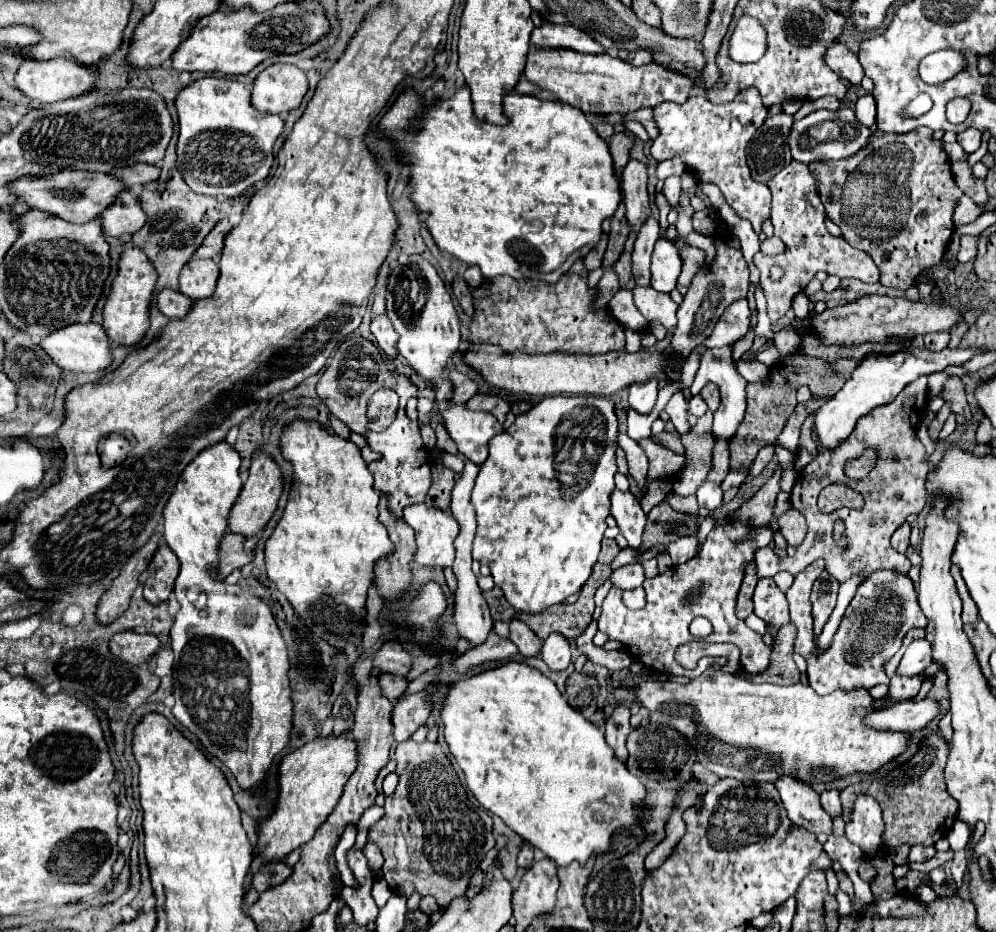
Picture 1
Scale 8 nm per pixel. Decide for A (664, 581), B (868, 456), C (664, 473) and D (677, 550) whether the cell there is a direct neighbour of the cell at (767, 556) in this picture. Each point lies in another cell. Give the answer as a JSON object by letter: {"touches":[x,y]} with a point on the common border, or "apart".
{"A":{"touches":[761,547]},"B":{"touches":[855,457]},"C":"apart","D":"apart"}

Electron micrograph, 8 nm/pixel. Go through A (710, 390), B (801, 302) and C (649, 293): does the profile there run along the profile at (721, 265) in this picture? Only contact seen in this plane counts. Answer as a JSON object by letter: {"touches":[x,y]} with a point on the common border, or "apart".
{"A":"apart","B":"apart","C":{"touches":[676,317]}}

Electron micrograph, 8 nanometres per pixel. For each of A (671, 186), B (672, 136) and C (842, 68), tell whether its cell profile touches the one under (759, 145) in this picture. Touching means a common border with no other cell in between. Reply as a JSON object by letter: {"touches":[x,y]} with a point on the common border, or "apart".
{"A":"apart","B":{"touches":[747,154]},"C":"apart"}

